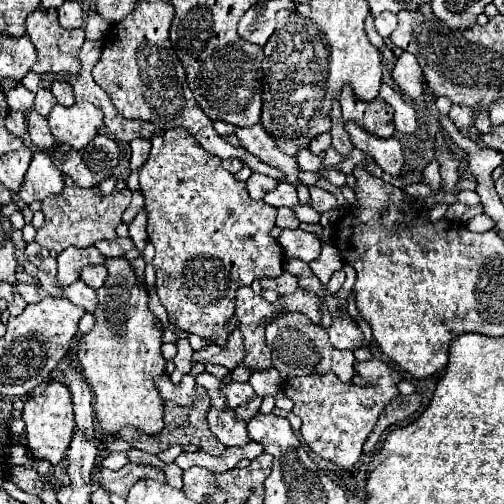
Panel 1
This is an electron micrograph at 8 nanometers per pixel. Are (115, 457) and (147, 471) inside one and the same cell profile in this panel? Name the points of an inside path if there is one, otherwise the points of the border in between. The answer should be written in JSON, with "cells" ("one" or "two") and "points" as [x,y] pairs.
{"cells":"two","points":[[100,468],[118,471],[120,470],[120,468],[123,468],[124,466],[126,466],[126,464],[129,464],[130,462]]}

